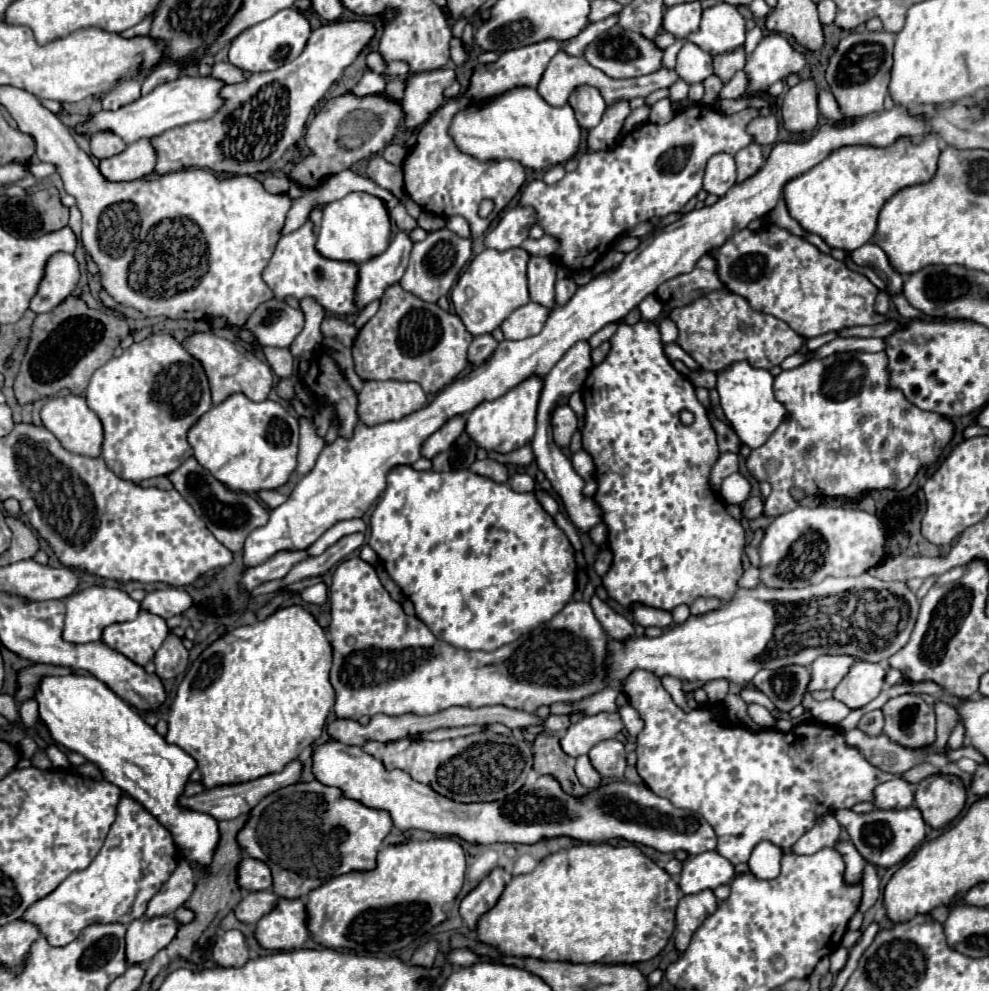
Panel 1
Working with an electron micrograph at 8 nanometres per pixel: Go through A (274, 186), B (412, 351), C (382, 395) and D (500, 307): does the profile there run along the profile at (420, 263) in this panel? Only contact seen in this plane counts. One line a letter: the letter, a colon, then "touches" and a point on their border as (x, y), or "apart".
A: apart
B: touches (415, 294)
C: apart
D: touches (454, 284)

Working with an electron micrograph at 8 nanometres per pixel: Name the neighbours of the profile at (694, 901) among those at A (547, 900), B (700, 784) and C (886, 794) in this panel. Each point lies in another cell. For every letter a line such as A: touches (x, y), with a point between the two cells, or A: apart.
A: touches (675, 915)
B: apart
C: apart

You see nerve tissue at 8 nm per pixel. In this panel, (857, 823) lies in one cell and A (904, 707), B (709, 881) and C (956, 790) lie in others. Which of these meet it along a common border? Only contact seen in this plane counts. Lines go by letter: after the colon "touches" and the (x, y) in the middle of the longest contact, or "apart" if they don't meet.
A: apart
B: apart
C: touches (921, 815)

